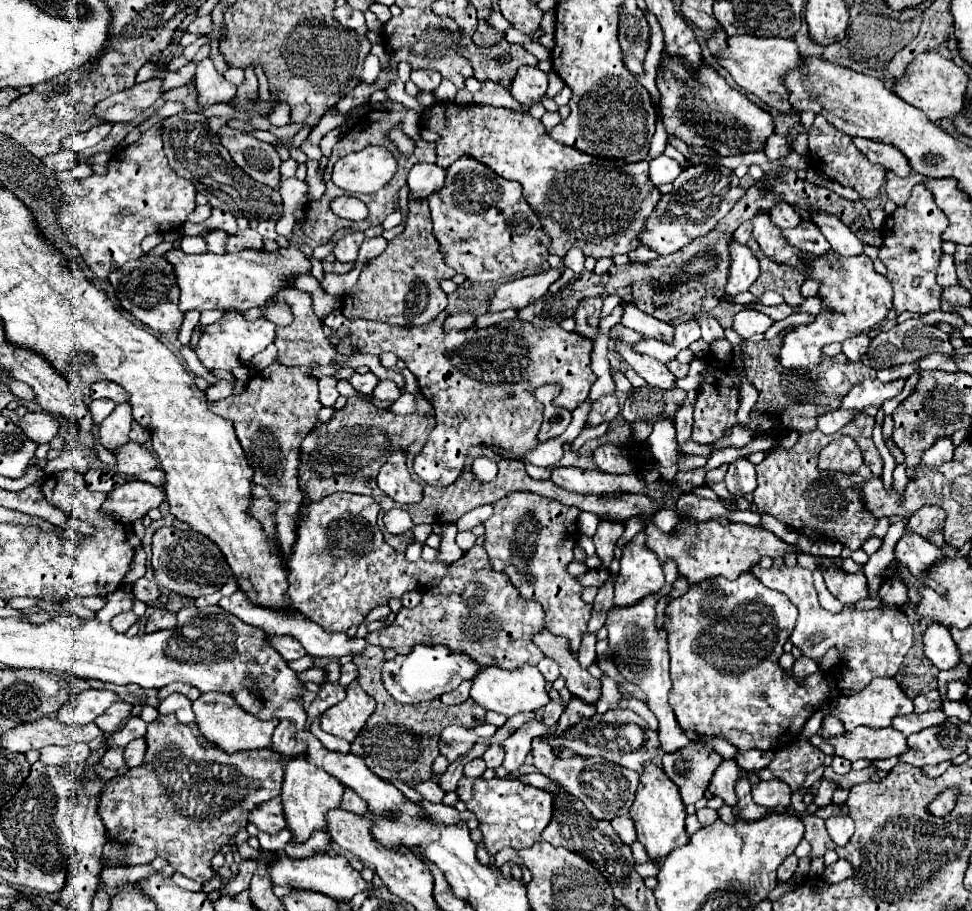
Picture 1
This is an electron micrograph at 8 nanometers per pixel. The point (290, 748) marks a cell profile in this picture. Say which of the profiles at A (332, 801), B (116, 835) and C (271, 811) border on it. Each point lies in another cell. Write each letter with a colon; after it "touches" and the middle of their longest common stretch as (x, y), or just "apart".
A: touches (295, 756)
B: touches (278, 752)
C: apart

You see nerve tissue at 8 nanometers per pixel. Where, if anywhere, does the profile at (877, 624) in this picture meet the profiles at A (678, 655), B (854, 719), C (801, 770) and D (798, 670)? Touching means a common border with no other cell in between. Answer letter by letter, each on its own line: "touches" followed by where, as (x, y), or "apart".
A: touches (779, 593)
B: touches (863, 688)
C: apart
D: touches (813, 661)

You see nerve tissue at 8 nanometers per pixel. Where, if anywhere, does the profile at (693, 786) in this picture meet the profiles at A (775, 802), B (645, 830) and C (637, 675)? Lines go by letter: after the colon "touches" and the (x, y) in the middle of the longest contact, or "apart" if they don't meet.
A: apart
B: touches (676, 784)
C: touches (678, 749)

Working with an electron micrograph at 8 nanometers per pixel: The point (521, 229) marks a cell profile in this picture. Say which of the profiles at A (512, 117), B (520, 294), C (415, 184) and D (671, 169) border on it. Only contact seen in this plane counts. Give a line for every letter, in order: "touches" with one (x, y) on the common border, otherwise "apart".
A: touches (521, 193)
B: touches (520, 277)
C: touches (440, 187)
D: apart

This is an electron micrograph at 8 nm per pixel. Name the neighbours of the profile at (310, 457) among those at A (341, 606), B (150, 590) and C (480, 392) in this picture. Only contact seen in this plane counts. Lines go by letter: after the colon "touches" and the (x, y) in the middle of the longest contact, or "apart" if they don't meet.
A: touches (346, 492)
B: apart
C: touches (426, 439)

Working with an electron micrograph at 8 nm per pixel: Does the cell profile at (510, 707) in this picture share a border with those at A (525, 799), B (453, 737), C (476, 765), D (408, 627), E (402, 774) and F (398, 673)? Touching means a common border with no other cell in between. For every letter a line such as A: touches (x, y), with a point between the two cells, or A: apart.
A: apart
B: apart
C: apart
D: touches (508, 669)
E: touches (478, 704)
F: touches (476, 673)

